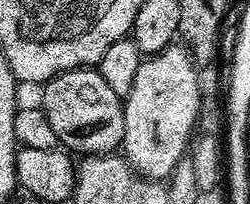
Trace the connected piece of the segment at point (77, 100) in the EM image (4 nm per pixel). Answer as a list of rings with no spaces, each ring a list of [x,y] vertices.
[[[97,68],[70,69],[66,73],[56,75],[50,81],[41,86],[42,101],[40,107],[44,115],[48,115],[48,123],[52,131],[56,131],[59,142],[71,154],[74,155],[97,155],[100,153],[114,153],[122,149],[124,139],[124,101],[108,87],[104,75],[100,75]]]

